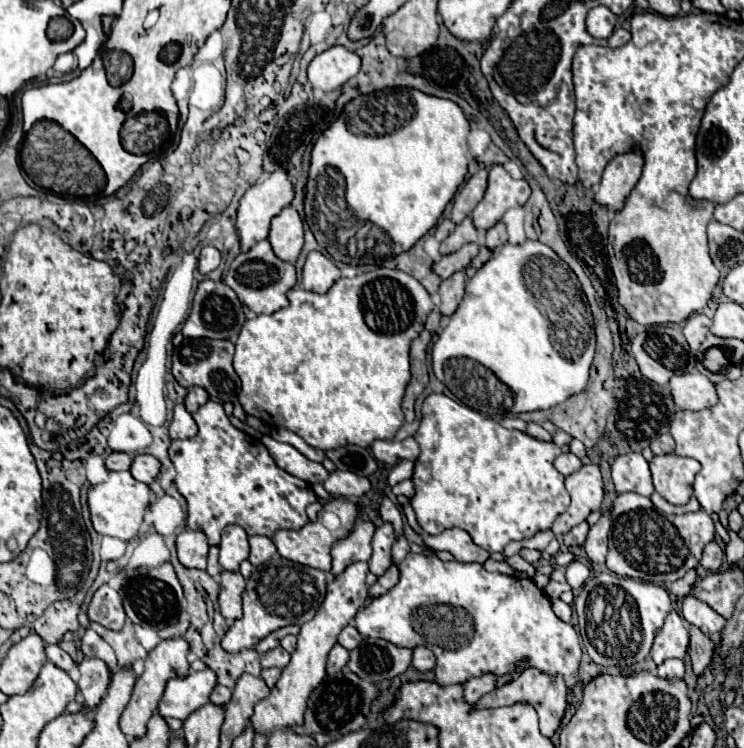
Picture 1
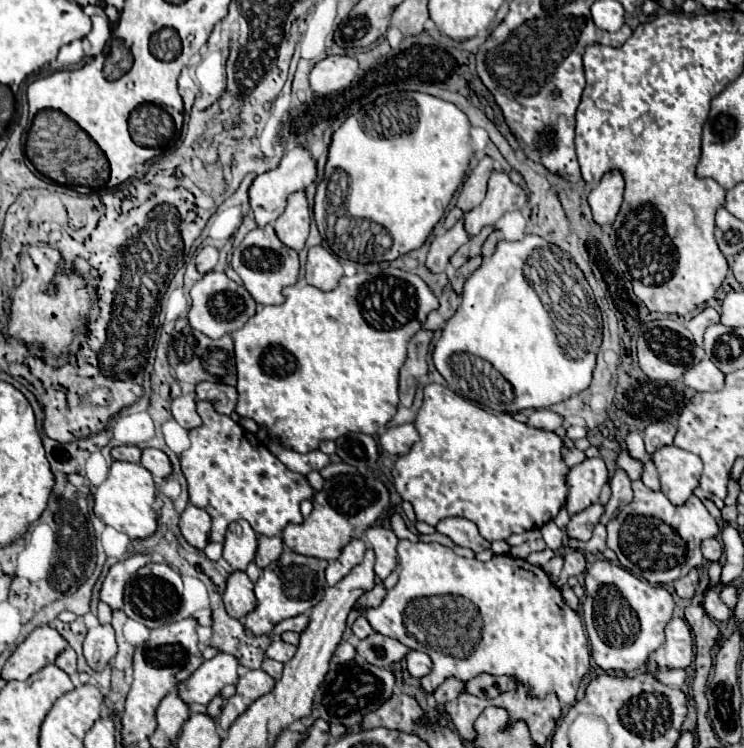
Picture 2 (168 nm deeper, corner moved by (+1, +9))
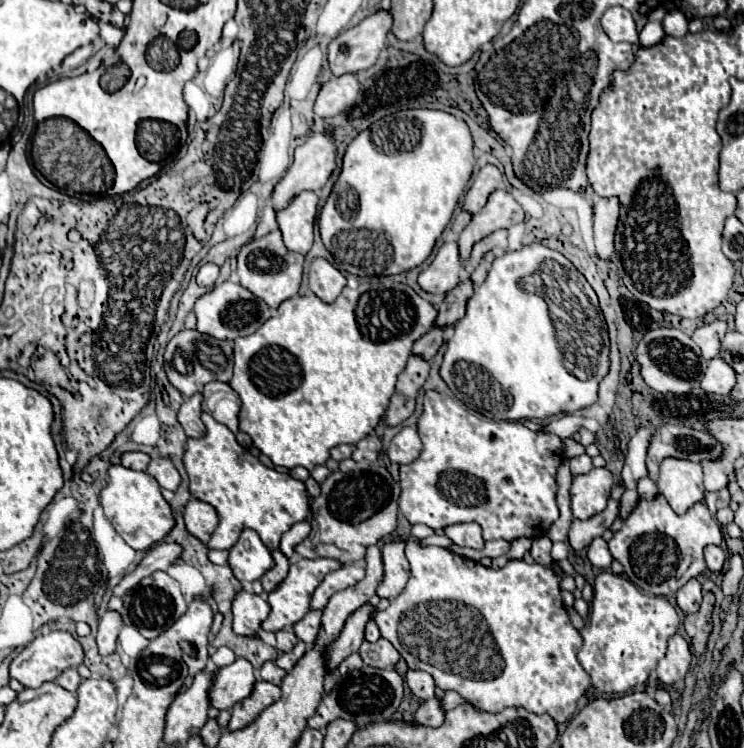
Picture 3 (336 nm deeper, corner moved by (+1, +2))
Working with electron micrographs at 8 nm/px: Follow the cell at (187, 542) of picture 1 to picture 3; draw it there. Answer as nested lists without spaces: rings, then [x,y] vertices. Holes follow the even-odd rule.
[[[191,498],[185,506],[185,524],[187,524],[187,530],[195,538],[209,542],[213,530],[219,524],[219,516],[211,504],[197,500],[197,498]]]

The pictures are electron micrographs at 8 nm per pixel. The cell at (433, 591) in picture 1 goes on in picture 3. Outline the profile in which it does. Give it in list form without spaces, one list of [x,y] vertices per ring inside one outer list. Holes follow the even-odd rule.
[[[415,536],[407,538],[405,556],[407,556],[407,560],[411,564],[411,578],[409,578],[405,590],[397,598],[393,598],[391,604],[383,612],[377,612],[373,620],[377,622],[377,626],[381,630],[381,636],[387,638],[399,650],[399,654],[405,658],[405,662],[407,662],[407,666],[411,670],[429,672],[433,676],[435,684],[441,690],[455,690],[455,692],[459,692],[479,712],[501,712],[503,708],[525,708],[527,712],[533,712],[533,714],[549,714],[557,724],[563,724],[563,722],[573,718],[577,700],[589,688],[591,680],[587,680],[587,672],[583,672],[581,664],[577,662],[577,652],[583,646],[583,638],[573,628],[573,624],[571,624],[571,620],[567,616],[567,610],[563,606],[561,588],[559,588],[561,568],[559,568],[557,562],[553,562],[551,566],[543,566],[543,564],[537,564],[537,562],[527,564],[523,560],[509,560],[503,568],[493,570],[493,568],[487,568],[487,566],[483,566],[479,562],[473,562],[473,560],[463,558],[459,554],[453,554],[447,548],[421,546],[419,538],[415,538]]]

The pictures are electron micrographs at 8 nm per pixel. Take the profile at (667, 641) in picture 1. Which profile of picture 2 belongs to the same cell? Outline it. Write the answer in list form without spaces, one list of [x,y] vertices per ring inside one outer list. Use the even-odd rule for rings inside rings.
[[[673,617],[665,627],[665,643],[653,653],[659,667],[689,667],[693,661],[691,629],[681,617]]]

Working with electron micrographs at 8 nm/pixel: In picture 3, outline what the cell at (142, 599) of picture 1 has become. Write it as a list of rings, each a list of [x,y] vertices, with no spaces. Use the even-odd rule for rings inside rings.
[[[155,572],[153,576],[143,578],[125,598],[123,598],[123,620],[127,626],[135,626],[141,636],[145,636],[147,640],[157,638],[159,634],[163,634],[169,626],[173,626],[173,622],[177,622],[185,610],[187,610],[187,602],[181,594],[179,582],[173,580],[167,572]]]

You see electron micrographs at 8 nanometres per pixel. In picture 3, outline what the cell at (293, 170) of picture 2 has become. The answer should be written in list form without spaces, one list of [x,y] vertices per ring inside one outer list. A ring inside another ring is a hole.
[[[325,132],[311,134],[301,146],[295,148],[295,160],[293,160],[291,168],[285,172],[281,182],[275,186],[275,192],[273,192],[275,210],[285,208],[303,190],[313,190],[313,192],[321,190],[337,166],[335,160],[337,160],[337,146],[335,146],[333,136],[325,134]]]

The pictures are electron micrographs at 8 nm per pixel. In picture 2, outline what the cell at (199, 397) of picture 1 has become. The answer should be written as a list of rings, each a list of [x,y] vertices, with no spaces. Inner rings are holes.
[[[199,383],[195,387],[195,393],[197,393],[197,401],[211,401],[215,405],[215,409],[219,413],[225,413],[225,415],[231,415],[233,409],[235,409],[235,403],[237,403],[237,391],[235,387],[227,387],[227,385],[219,385],[219,383]]]

